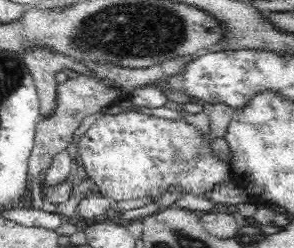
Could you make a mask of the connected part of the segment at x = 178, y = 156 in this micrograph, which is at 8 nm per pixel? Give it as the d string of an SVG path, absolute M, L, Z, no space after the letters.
M134 110L114 112L108 115L101 114L96 122L81 136L79 146L77 146L77 157L81 158L81 164L83 164L88 177L100 188L100 194L111 198L111 200L161 197L167 186L177 184L177 182L180 184L180 188L187 193L202 194L229 179L227 163L212 156L208 141L198 146L200 157L195 159L199 139L197 139L195 129L182 120L170 121Z

